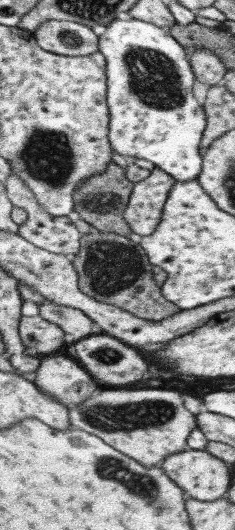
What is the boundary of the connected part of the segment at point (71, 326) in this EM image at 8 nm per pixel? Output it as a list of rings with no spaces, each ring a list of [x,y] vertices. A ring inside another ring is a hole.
[[[19,284],[18,290],[23,302],[25,300],[35,302],[38,305],[39,314],[45,320],[63,329],[67,344],[75,343],[82,338],[98,333],[97,326],[83,311],[55,304],[26,284]]]

